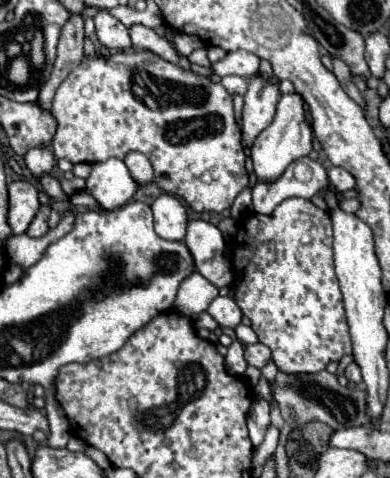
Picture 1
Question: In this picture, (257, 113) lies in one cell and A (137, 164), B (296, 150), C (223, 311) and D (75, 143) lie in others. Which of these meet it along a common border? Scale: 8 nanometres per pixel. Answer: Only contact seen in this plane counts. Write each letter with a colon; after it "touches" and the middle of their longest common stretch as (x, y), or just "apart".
A: apart
B: touches (268, 124)
C: apart
D: touches (240, 138)

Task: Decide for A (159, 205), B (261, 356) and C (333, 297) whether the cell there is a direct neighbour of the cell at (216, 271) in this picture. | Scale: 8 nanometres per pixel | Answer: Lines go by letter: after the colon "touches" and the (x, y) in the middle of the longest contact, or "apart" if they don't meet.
A: touches (185, 230)
B: apart
C: touches (232, 267)

